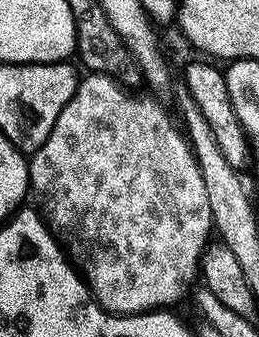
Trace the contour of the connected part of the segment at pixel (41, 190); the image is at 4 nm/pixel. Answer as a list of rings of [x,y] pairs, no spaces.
[[[88,74],[78,84],[75,98],[63,111],[55,125],[55,131],[39,152],[30,158],[30,188],[37,197],[41,215],[54,237],[69,252],[72,262],[80,269],[86,279],[86,285],[92,291],[93,299],[102,310],[117,316],[137,316],[143,313],[165,311],[174,308],[187,293],[191,283],[200,276],[201,259],[208,248],[214,232],[212,211],[205,179],[194,155],[194,150],[186,134],[178,129],[168,111],[155,100],[154,96],[135,99],[125,93],[122,87],[108,74]]]

